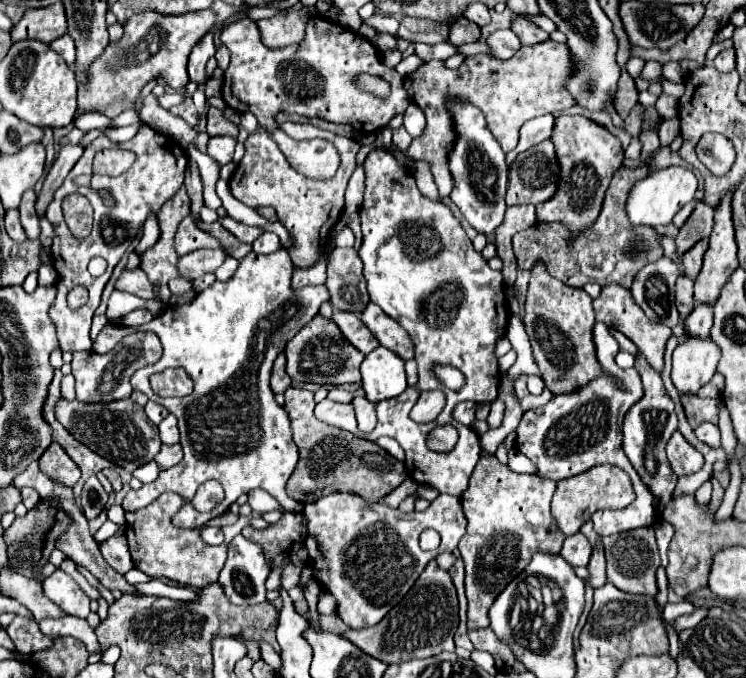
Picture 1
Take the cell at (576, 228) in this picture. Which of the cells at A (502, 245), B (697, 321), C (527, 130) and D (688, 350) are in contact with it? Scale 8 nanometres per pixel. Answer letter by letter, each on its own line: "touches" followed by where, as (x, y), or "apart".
A: touches (535, 213)
B: apart
C: touches (553, 126)
D: apart

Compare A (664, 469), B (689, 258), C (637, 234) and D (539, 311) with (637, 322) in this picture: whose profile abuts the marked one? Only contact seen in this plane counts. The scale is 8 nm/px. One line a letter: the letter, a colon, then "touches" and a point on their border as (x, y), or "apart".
A: touches (648, 362)
B: apart
C: touches (617, 283)
D: touches (593, 310)

